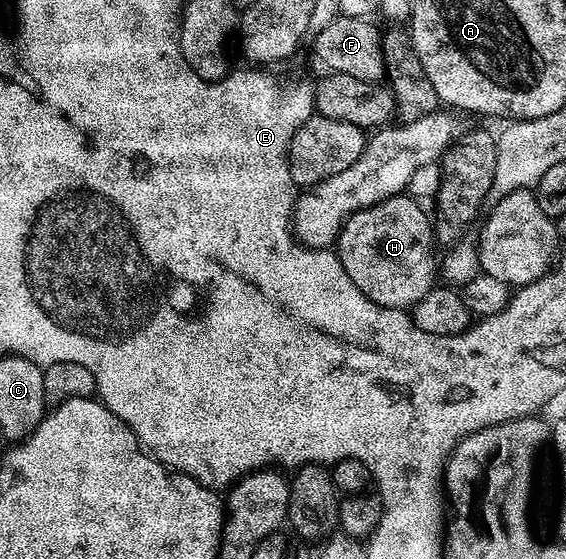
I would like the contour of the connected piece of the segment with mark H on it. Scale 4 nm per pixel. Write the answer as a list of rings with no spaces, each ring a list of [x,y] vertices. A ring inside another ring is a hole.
[[[406,193],[387,198],[384,202],[373,204],[364,210],[351,214],[343,227],[339,229],[337,239],[337,253],[349,280],[369,296],[378,306],[393,308],[394,310],[407,310],[415,305],[425,292],[437,282],[437,254],[435,246],[437,239],[433,233],[432,219],[427,219],[427,214],[422,210],[420,203]]]

